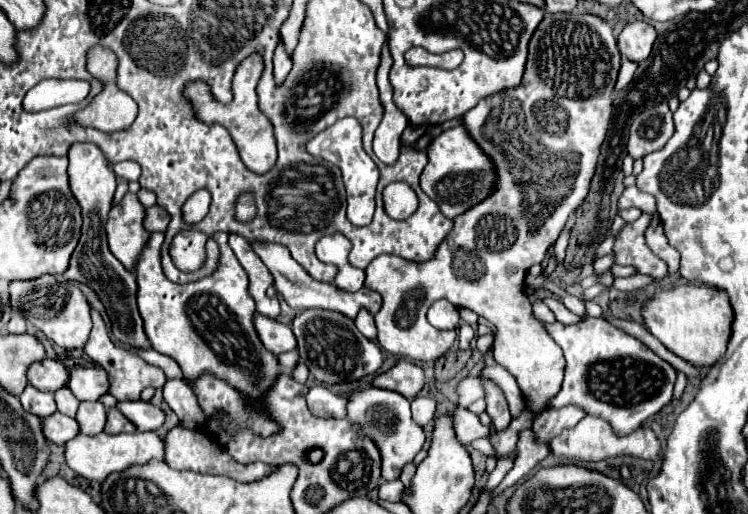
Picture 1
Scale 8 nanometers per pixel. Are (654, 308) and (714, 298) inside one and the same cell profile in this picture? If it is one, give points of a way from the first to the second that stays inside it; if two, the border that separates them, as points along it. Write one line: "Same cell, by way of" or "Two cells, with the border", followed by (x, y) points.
Same cell, by way of (709, 308)

